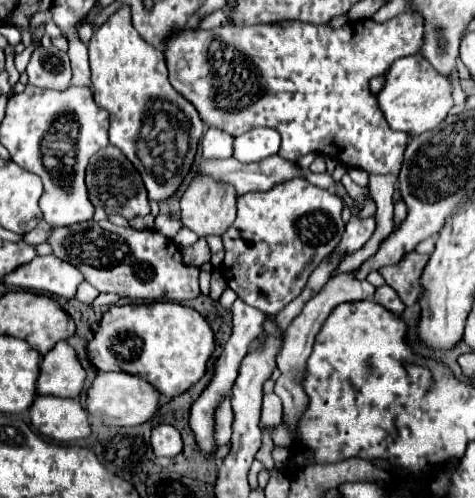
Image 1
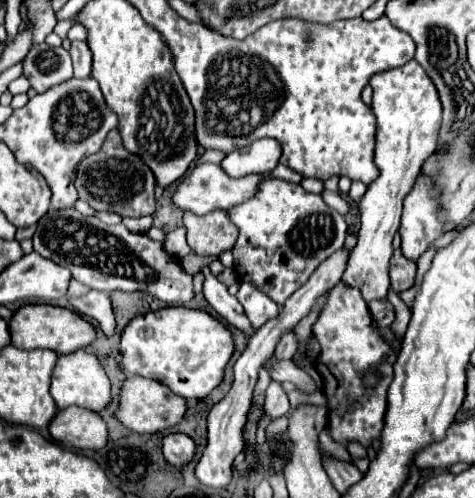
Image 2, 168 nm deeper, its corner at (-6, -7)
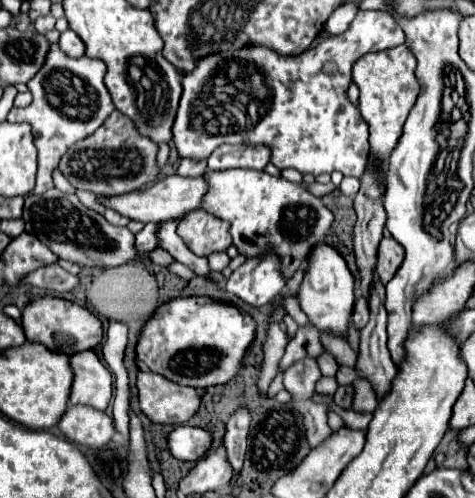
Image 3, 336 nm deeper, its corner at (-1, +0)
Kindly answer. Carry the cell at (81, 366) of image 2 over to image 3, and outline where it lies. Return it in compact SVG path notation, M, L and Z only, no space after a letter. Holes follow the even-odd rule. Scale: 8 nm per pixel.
M94 351L70 355L74 381L70 387L70 405L90 405L104 411L112 397L112 375Z

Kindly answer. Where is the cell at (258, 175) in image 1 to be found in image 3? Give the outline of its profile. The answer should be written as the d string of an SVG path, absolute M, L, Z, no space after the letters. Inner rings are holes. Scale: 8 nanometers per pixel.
M178 173L168 175L160 181L156 181L152 187L146 187L142 191L134 191L116 199L102 199L102 203L106 207L112 207L116 211L120 211L122 215L134 219L134 221L142 221L142 223L164 223L170 219L180 219L182 215L186 215L188 211L200 209L200 203L204 199L208 191L208 181L204 175L200 177L182 177Z

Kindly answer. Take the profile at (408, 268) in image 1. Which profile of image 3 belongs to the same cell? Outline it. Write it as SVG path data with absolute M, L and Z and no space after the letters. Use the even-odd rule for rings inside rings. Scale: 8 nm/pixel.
M384 237L378 245L378 263L376 263L376 273L378 277L382 277L384 285L390 281L390 277L394 277L402 261L404 261L404 247L396 239Z

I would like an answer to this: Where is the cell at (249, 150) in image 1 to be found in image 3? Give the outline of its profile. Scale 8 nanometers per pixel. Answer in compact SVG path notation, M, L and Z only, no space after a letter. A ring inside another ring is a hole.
M223 144L208 157L210 171L224 171L224 169L264 169L270 161L270 149L265 146L241 144L240 147Z

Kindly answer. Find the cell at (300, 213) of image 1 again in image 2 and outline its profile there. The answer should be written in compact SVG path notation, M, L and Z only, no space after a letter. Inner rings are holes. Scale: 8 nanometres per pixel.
M271 176L259 182L257 196L229 208L227 214L239 230L233 246L237 278L253 282L279 306L307 282L323 260L343 246L347 236L345 218L329 208L319 194L309 194L299 184Z

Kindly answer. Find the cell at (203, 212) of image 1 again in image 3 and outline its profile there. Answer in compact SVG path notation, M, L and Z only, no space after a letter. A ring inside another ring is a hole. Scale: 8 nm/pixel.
M204 209L190 211L178 223L178 235L196 255L208 257L214 251L226 251L232 245L230 225Z

